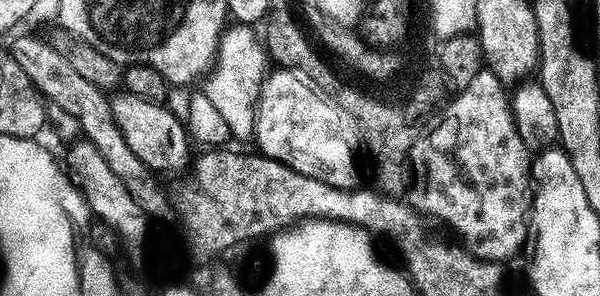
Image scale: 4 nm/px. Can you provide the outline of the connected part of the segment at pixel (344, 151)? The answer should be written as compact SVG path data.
M273 69L266 74L258 95L254 129L255 142L261 146L258 147L260 154L267 158L285 163L307 177L317 178L339 189L348 190L358 186L357 150L360 152L363 147L359 125L355 117L351 117L350 113L334 102L328 94L318 90L303 72L294 69Z

